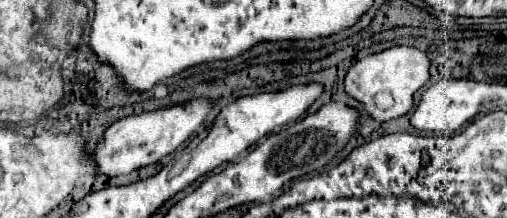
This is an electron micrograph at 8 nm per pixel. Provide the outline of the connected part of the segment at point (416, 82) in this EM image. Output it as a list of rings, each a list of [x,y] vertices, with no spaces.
[[[396,45],[382,53],[368,55],[354,63],[344,77],[344,91],[364,105],[364,111],[376,121],[390,121],[406,115],[412,109],[412,95],[428,81],[430,77],[430,59],[426,53]]]

